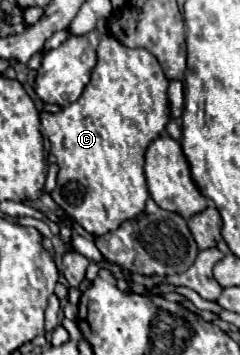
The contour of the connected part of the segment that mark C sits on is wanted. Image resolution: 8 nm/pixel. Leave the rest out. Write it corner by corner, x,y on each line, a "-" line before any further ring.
104,34
98,46
98,62
82,96
76,102
64,106
58,114
48,114
42,110
40,120
44,134
50,140
50,150
60,166
58,184
50,196
78,226
82,226
92,236
102,236
106,232
114,232
122,222
132,220
144,212
144,204
148,200
144,154
148,144
164,134
170,120
168,80
156,56
144,48
126,48
112,36

